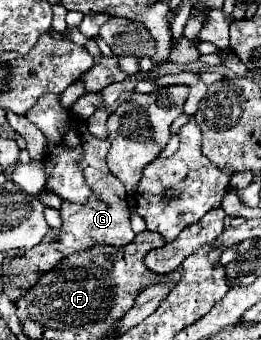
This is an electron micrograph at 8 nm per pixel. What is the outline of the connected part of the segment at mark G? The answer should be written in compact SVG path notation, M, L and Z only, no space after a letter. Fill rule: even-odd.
M90 133L82 136L85 158L81 162L85 170L87 186L91 188L93 196L87 204L73 204L63 202L61 206L61 218L63 226L59 230L57 250L65 256L77 254L79 250L89 250L91 246L113 246L123 248L135 240L135 232L131 230L129 214L127 214L127 192L125 186L111 174L111 170L105 164L105 156L109 152L109 140L107 138L95 138Z

